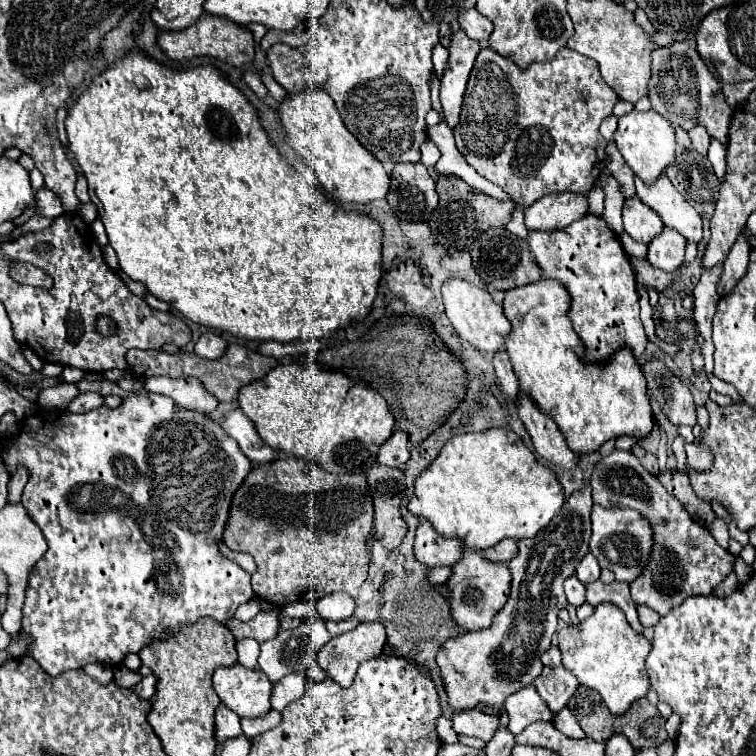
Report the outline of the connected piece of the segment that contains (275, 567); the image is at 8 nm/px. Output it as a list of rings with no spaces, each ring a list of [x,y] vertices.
[[[278,457],[270,465],[254,465],[248,477],[234,493],[230,505],[230,517],[224,527],[222,541],[238,553],[248,553],[256,561],[256,573],[252,589],[254,593],[272,603],[286,605],[308,595],[324,595],[344,591],[350,597],[358,597],[362,583],[368,577],[370,549],[368,539],[372,533],[372,499],[368,495],[364,475],[334,475],[318,467],[310,467],[304,459]]]

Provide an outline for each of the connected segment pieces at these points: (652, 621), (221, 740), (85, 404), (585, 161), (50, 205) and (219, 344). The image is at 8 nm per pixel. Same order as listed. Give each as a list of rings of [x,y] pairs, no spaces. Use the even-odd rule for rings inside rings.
[[[638,607],[638,617],[644,627],[656,627],[660,621],[660,615],[656,611],[652,611],[650,607]]]
[[[218,705],[216,709],[216,727],[214,727],[214,737],[218,745],[222,747],[228,739],[236,739],[242,735],[240,729],[240,717],[234,715],[226,705]]]
[[[80,393],[70,405],[68,405],[68,411],[72,413],[86,413],[86,411],[92,411],[92,409],[98,409],[104,405],[104,397],[100,393]]]
[[[482,47],[482,51],[476,57],[474,69],[470,73],[468,79],[468,87],[464,93],[464,103],[462,103],[462,115],[458,121],[458,127],[454,127],[454,139],[456,139],[456,147],[462,153],[462,157],[466,159],[468,165],[472,165],[478,175],[482,175],[484,179],[496,183],[498,187],[502,187],[506,193],[510,193],[510,197],[514,199],[514,203],[522,209],[530,207],[536,199],[548,195],[548,193],[582,193],[586,195],[590,191],[590,187],[596,185],[598,175],[602,171],[602,163],[606,161],[606,139],[600,135],[600,123],[612,115],[614,105],[618,103],[618,95],[614,95],[614,89],[608,87],[608,83],[602,79],[600,71],[598,71],[598,63],[594,63],[594,59],[584,57],[568,47],[564,47],[562,51],[556,53],[556,57],[548,63],[532,63],[528,69],[520,69],[516,67],[510,59],[504,59],[502,55],[498,55],[496,51],[492,51],[490,47]]]
[[[46,187],[36,195],[36,203],[38,203],[38,213],[48,217],[48,219],[56,219],[58,215],[62,215],[62,201],[52,193],[48,191]]]
[[[212,333],[202,335],[194,345],[194,353],[204,359],[218,359],[224,351],[226,351],[226,343],[222,341],[222,337]]]

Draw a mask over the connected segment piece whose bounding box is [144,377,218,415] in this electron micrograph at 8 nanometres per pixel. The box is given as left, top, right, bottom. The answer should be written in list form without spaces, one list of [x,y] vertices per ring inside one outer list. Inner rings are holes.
[[[150,377],[146,379],[146,391],[170,397],[178,407],[210,415],[218,401],[210,395],[198,379],[170,379],[170,377]]]

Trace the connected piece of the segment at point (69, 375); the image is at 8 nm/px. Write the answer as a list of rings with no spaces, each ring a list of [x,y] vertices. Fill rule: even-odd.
[[[64,367],[64,373],[62,373],[62,381],[66,383],[78,383],[82,381],[86,375],[86,371],[82,369],[76,369],[76,367]]]

